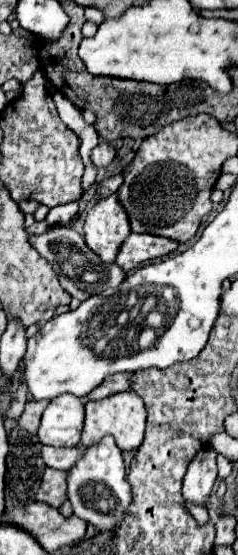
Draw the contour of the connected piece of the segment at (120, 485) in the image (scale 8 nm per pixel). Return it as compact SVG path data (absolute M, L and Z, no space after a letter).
M102 438L98 444L86 448L86 454L74 468L68 472L68 500L72 502L74 514L88 524L96 526L100 532L114 530L124 518L126 508L132 500L132 488L126 480L126 466L122 452L114 444L114 440Z

